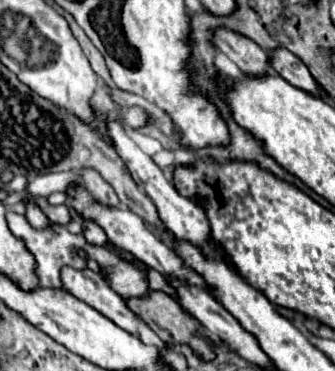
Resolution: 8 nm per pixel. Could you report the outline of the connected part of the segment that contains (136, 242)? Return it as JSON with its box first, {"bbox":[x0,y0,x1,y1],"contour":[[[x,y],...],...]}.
{"bbox":[66,184,204,286],"contour":[[[70,184],[68,190],[66,190],[66,196],[68,196],[68,206],[76,210],[76,214],[80,214],[84,220],[92,220],[96,222],[108,236],[108,240],[122,248],[122,250],[128,250],[132,252],[138,260],[142,260],[144,264],[148,264],[150,268],[158,270],[160,274],[174,274],[178,278],[184,278],[186,282],[190,284],[196,284],[196,286],[204,286],[202,278],[198,278],[198,274],[194,274],[192,270],[186,270],[186,266],[182,266],[182,262],[178,262],[178,258],[174,258],[174,254],[170,254],[170,248],[168,246],[162,246],[162,242],[158,242],[158,238],[154,238],[154,234],[150,234],[150,230],[146,230],[146,224],[142,218],[138,218],[134,212],[130,212],[128,208],[116,208],[116,206],[106,206],[106,204],[100,204],[98,200],[94,200],[94,196],[82,186],[82,184]]]}

